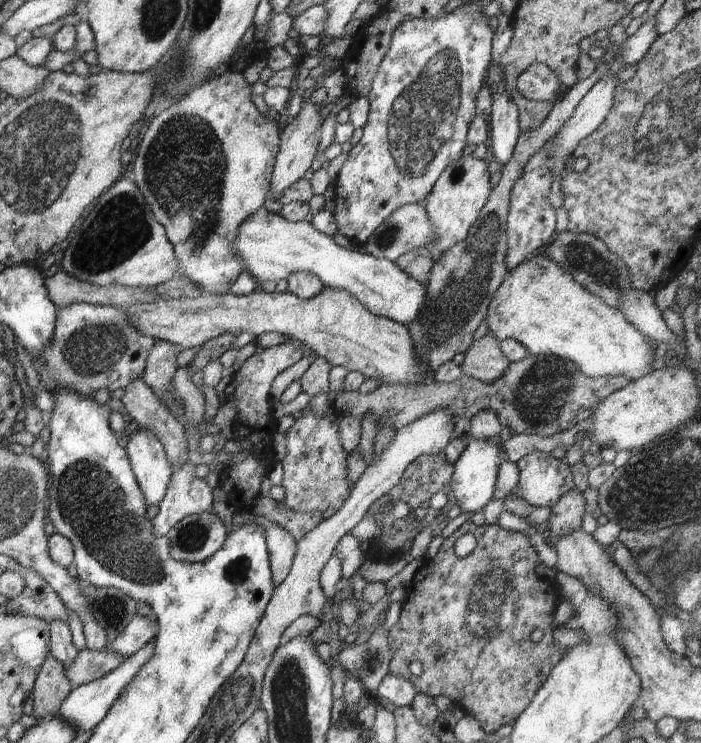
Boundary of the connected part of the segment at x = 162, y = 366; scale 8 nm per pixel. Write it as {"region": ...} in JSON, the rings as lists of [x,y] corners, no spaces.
{"region":[[[156,339],[156,344],[150,348],[146,356],[146,366],[144,366],[141,379],[148,385],[148,388],[152,388],[152,392],[156,393],[158,400],[167,409],[170,403],[168,398],[177,402],[182,400],[173,386],[174,374],[179,368],[178,354],[182,352],[182,349],[180,344]]]}

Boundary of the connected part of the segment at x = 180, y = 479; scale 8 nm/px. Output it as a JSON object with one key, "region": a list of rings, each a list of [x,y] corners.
{"region":[[[190,462],[172,470],[164,500],[160,502],[158,513],[151,520],[152,532],[156,532],[156,536],[167,536],[185,516],[204,511],[213,512],[213,488],[194,472],[195,466]]]}

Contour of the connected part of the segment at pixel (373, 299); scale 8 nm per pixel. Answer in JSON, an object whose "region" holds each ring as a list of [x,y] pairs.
{"region":[[[264,206],[240,224],[234,250],[245,264],[245,270],[258,283],[265,280],[277,283],[294,272],[312,272],[325,287],[340,288],[354,296],[372,314],[403,325],[414,322],[424,307],[426,286],[400,270],[395,262],[376,258],[370,253],[346,250],[333,237],[316,230],[312,223],[290,222],[280,214],[269,212]]]}

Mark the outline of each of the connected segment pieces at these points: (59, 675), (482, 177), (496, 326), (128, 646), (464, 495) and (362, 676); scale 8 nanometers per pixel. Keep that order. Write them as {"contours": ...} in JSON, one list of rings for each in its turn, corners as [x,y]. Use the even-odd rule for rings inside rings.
{"contours":[[[[48,654],[42,668],[38,672],[29,702],[29,712],[36,719],[46,719],[58,715],[60,706],[70,691],[72,683],[64,674],[65,668],[52,655]]],[[[472,155],[462,156],[444,169],[424,201],[428,218],[436,234],[434,244],[429,250],[434,261],[442,252],[468,236],[469,228],[478,220],[478,215],[486,206],[490,194],[492,194],[492,188],[486,159],[477,159]]],[[[542,255],[532,256],[507,272],[502,284],[491,295],[486,321],[489,334],[496,340],[513,338],[523,344],[530,355],[556,356],[570,360],[580,368],[580,372],[584,372],[584,376],[590,378],[624,376],[629,381],[638,380],[652,372],[655,356],[662,353],[655,351],[652,348],[653,342],[643,332],[638,332],[618,309],[582,288],[554,260]]],[[[135,617],[126,625],[126,628],[108,644],[114,654],[126,658],[144,648],[150,640],[156,638],[156,626],[154,619],[150,617]]],[[[471,438],[467,442],[462,456],[453,464],[454,470],[452,470],[450,481],[456,503],[462,508],[462,513],[472,514],[472,512],[483,511],[488,502],[492,500],[497,483],[497,472],[503,460],[501,442],[486,440],[486,438],[482,438],[482,440]]],[[[382,620],[376,630],[343,649],[335,659],[335,663],[360,680],[369,696],[374,695],[382,679],[390,673],[392,653],[386,634]]]]}

